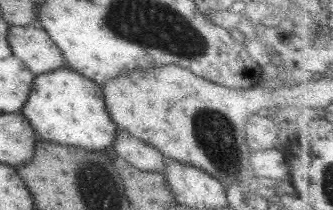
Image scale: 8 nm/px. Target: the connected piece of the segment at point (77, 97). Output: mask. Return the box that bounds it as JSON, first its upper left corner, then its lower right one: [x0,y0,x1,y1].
[20,66,118,155]

